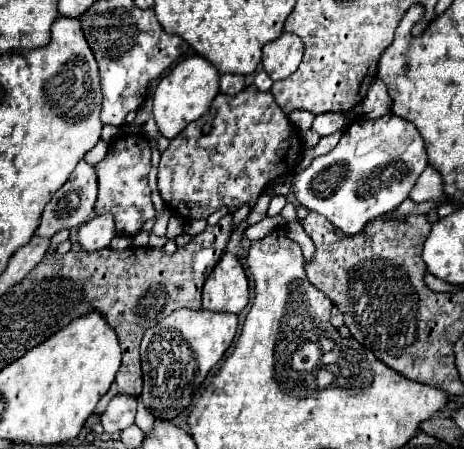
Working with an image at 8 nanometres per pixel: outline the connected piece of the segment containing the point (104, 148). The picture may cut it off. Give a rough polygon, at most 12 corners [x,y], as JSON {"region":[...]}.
{"region":[[100,142],[84,156],[90,164],[106,156],[108,144]]}

